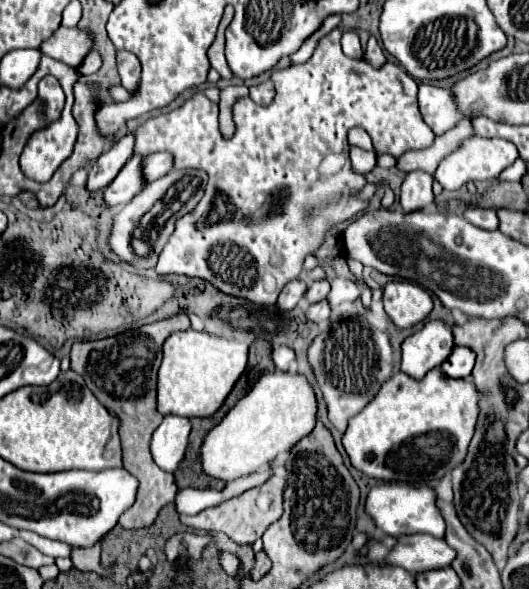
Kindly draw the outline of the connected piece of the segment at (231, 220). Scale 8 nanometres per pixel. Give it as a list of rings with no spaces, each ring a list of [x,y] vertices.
[[[334,28],[318,42],[308,62],[276,70],[270,80],[276,88],[272,104],[258,106],[248,96],[234,102],[232,118],[236,132],[232,138],[220,134],[218,104],[208,100],[202,92],[196,92],[180,108],[154,116],[134,130],[134,154],[170,152],[174,156],[174,170],[200,168],[206,170],[210,178],[204,198],[192,212],[178,218],[176,230],[158,256],[156,274],[200,278],[228,296],[244,298],[258,306],[274,304],[280,290],[300,276],[304,258],[320,246],[320,238],[330,226],[348,224],[356,214],[368,208],[370,200],[358,198],[366,178],[354,172],[348,160],[336,174],[324,176],[320,172],[320,164],[328,154],[346,154],[346,134],[350,128],[364,128],[374,140],[374,150],[388,152],[390,156],[400,156],[406,150],[428,148],[434,142],[434,132],[422,120],[418,110],[416,80],[390,60],[384,66],[374,68],[364,58],[354,60],[344,56],[340,50],[340,28]]]

